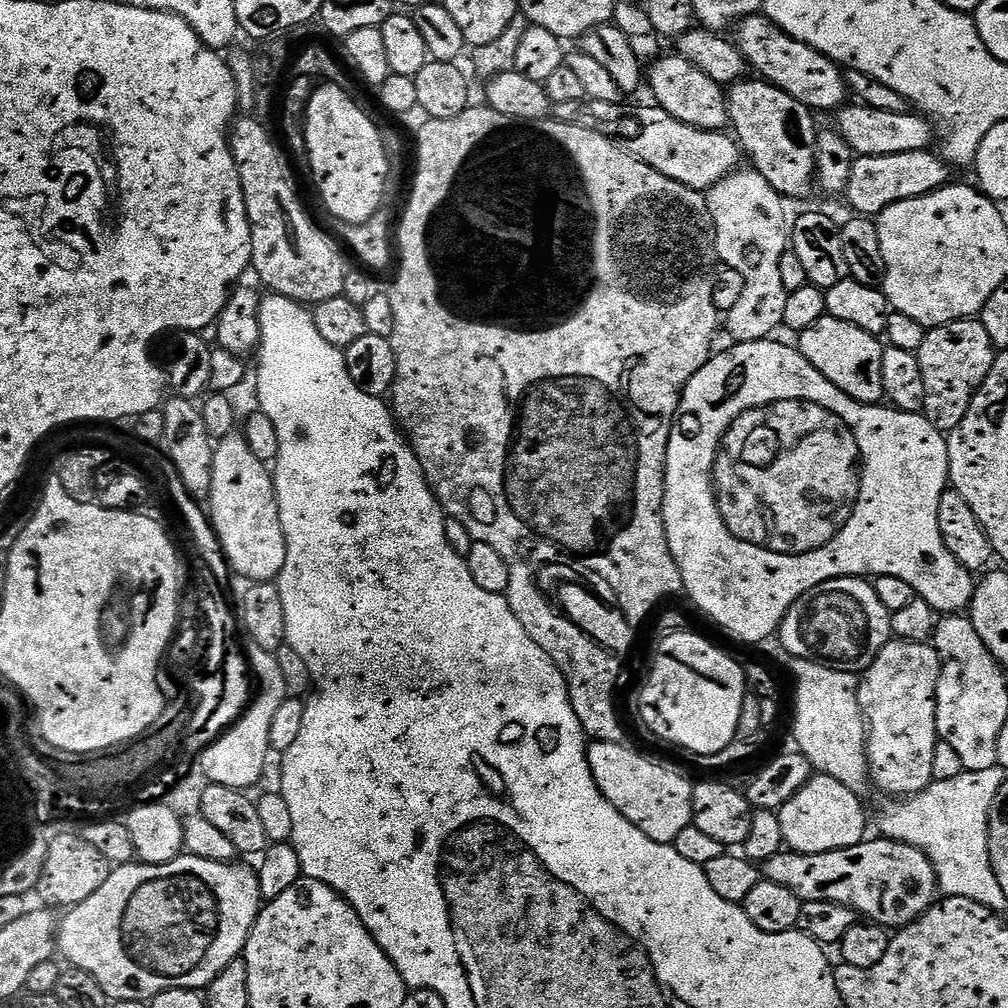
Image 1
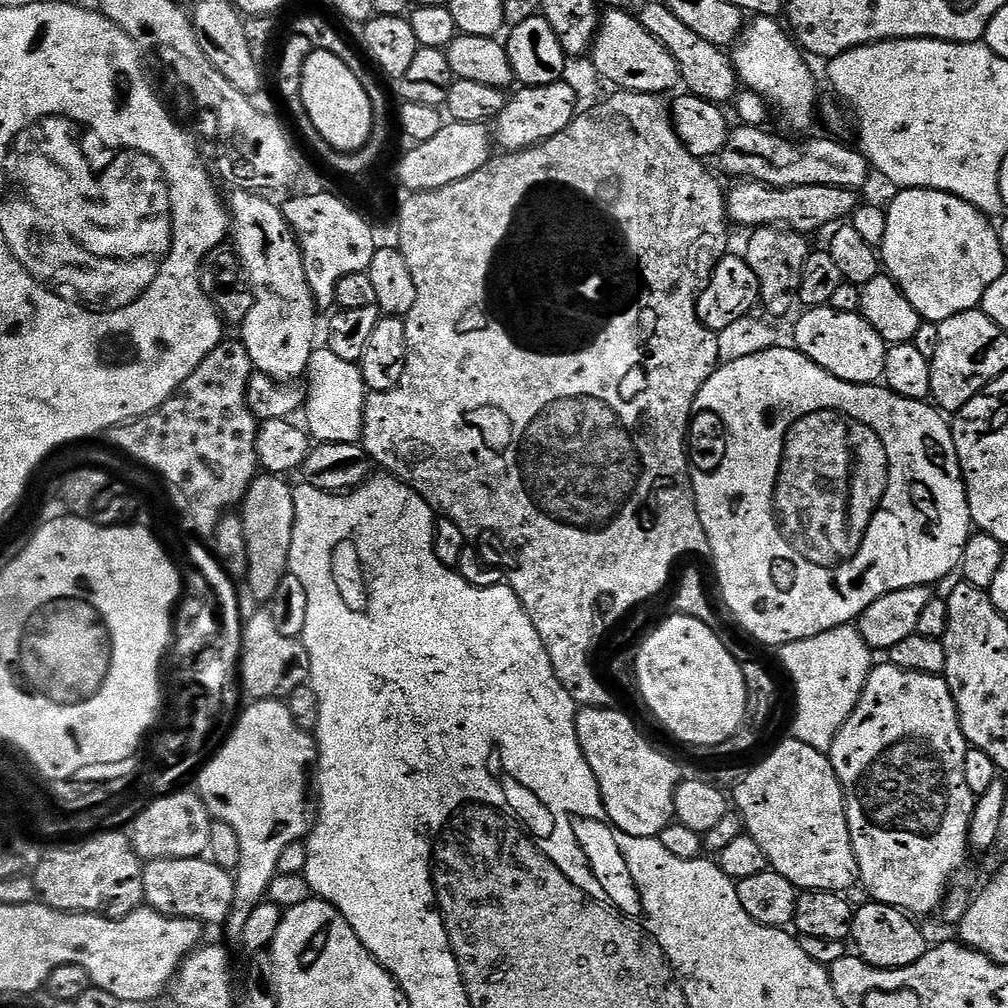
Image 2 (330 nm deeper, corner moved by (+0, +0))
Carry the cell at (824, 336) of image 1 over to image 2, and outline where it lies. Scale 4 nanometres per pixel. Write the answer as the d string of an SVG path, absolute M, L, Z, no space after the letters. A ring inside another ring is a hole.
M825 306L809 308L801 313L800 321L796 324L796 351L822 366L822 370L851 384L876 384L883 377L889 345L859 312L839 312Z

